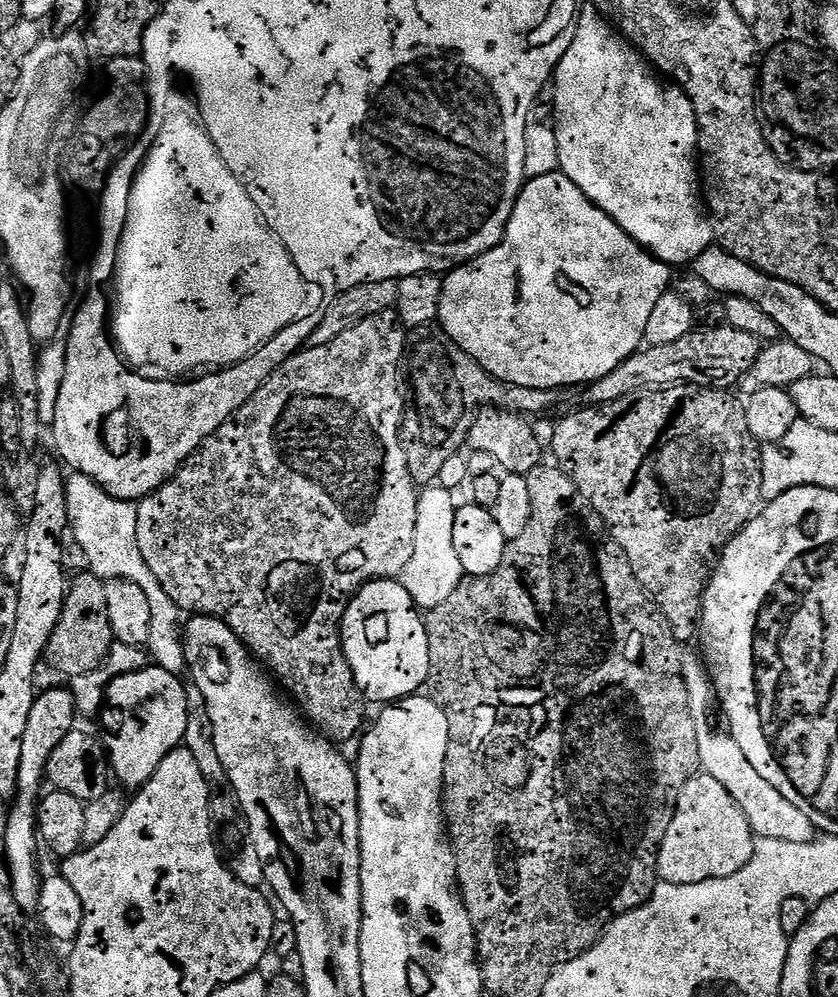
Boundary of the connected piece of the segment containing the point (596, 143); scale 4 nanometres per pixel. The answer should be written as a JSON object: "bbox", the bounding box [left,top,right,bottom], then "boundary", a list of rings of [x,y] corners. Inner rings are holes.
{"bbox":[550,10,713,266],"boundary":[[[595,10],[581,11],[575,17],[574,31],[571,33],[568,49],[560,59],[560,64],[556,67],[554,73],[555,84],[556,89],[552,92],[550,104],[554,109],[556,145],[558,146],[558,158],[560,159],[559,171],[563,176],[570,178],[570,182],[574,182],[574,186],[578,186],[578,190],[582,190],[582,194],[590,202],[598,205],[631,240],[638,242],[642,248],[652,253],[663,264],[669,266],[677,266],[676,264],[691,265],[707,248],[713,247],[712,225],[708,223],[708,217],[702,211],[702,204],[698,199],[698,164],[693,159],[698,152],[696,115],[688,95],[680,88],[665,82],[659,75],[654,74],[653,69],[649,67],[644,57]]]}

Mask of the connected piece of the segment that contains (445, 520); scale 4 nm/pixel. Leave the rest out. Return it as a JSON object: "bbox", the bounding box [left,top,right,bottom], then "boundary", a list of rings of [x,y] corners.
{"bbox":[402,486,466,610],"boundary":[[[428,486],[419,493],[416,501],[416,537],[412,557],[410,562],[406,562],[402,573],[402,583],[412,603],[420,610],[442,606],[442,602],[454,594],[466,576],[451,543],[453,518],[458,507],[457,501],[452,501],[452,498],[451,491],[439,486]]]}

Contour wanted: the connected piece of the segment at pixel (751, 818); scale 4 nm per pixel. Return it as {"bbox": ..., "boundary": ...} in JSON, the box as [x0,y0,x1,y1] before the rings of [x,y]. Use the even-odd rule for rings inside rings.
{"bbox":[698,731,814,842],"boundary":[[[727,731],[699,733],[698,750],[700,751],[700,768],[707,775],[718,778],[722,786],[730,794],[742,814],[747,818],[753,833],[762,840],[777,840],[778,842],[802,842],[813,839],[814,829],[810,818],[798,810],[798,806],[790,806],[786,798],[782,798],[774,786],[770,786],[752,766],[746,762],[742,750],[732,741]]]}

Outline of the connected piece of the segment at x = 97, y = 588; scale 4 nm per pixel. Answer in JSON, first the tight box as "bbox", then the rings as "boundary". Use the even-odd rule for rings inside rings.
{"bbox":[43,570,114,678],"boundary":[[[87,570],[81,572],[81,576],[76,576],[73,580],[71,577],[67,585],[64,609],[60,611],[58,626],[54,626],[54,634],[50,634],[50,642],[43,654],[46,664],[54,671],[68,676],[67,678],[95,673],[103,665],[109,649],[114,644],[103,594],[105,581],[99,580]]]}

